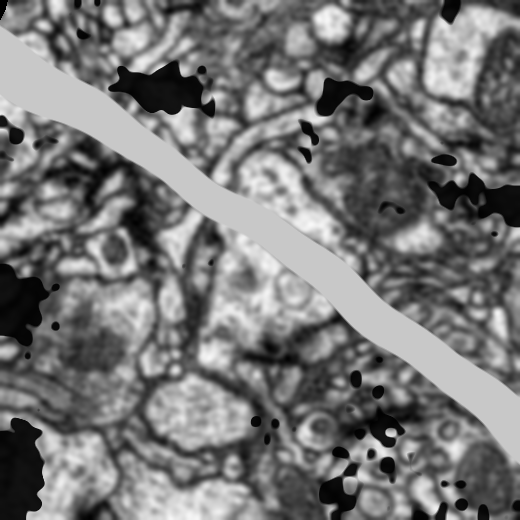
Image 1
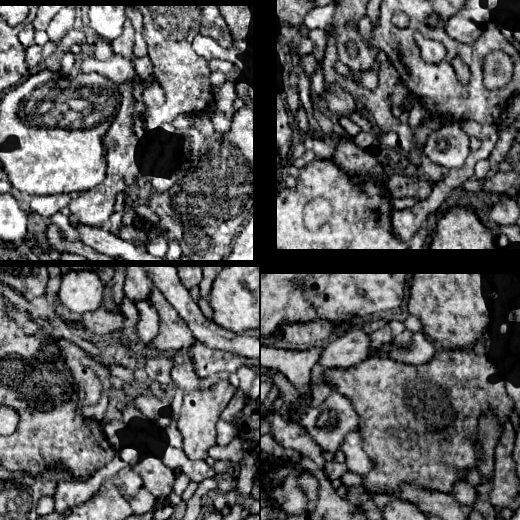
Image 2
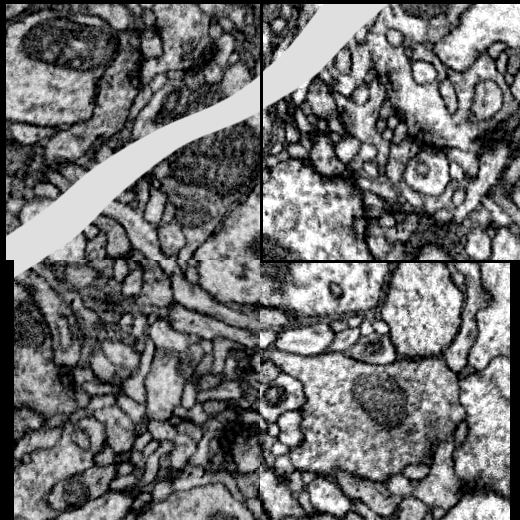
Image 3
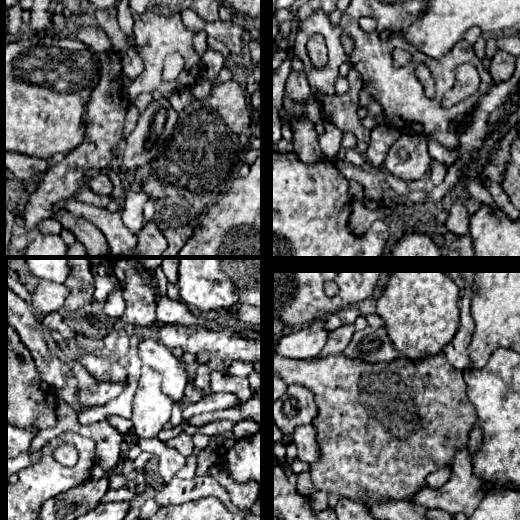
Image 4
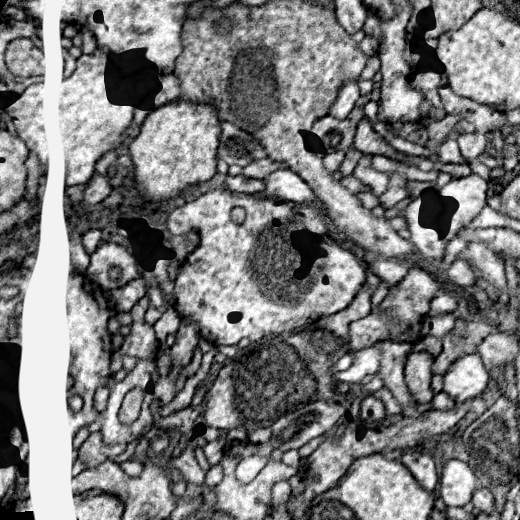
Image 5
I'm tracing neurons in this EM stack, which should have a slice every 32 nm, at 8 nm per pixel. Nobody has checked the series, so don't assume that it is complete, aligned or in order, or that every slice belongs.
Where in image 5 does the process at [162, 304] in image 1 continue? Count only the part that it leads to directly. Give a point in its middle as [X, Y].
[287, 185]

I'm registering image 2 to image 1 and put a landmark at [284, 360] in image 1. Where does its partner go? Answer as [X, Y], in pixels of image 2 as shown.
[386, 197]

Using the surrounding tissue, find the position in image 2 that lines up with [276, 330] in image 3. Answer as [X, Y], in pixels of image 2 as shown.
[316, 348]

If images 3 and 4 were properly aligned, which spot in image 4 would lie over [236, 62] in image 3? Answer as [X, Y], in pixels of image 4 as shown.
[225, 81]

